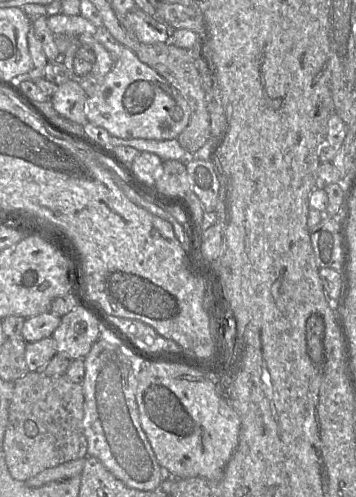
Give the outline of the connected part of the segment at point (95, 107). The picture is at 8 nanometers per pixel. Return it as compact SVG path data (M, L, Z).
M124 47L99 90L87 98L86 117L117 138L172 140L187 126L190 109L173 86Z

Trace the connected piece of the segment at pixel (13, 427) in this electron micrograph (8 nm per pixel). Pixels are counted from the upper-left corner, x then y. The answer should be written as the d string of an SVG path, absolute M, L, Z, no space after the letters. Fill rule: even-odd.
M27 371L14 382L13 397L9 405L8 424L3 442L6 465L14 479L26 481L47 468L88 457L88 443L82 427L83 405L82 385L71 382L64 375L47 376L41 371Z

